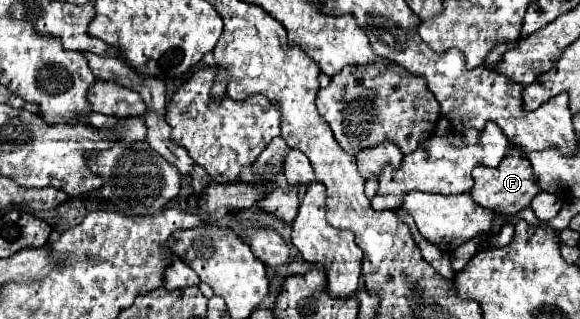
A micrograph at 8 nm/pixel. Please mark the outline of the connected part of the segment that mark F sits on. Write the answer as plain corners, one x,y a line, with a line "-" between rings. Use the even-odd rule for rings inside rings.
508,154
496,170
486,166
476,166
472,176
474,176
474,186
470,190
470,196
474,198
474,202
482,208
490,208
506,216
516,216
520,210
530,206
536,194
542,192
538,182
534,182
534,172
528,158
522,154

